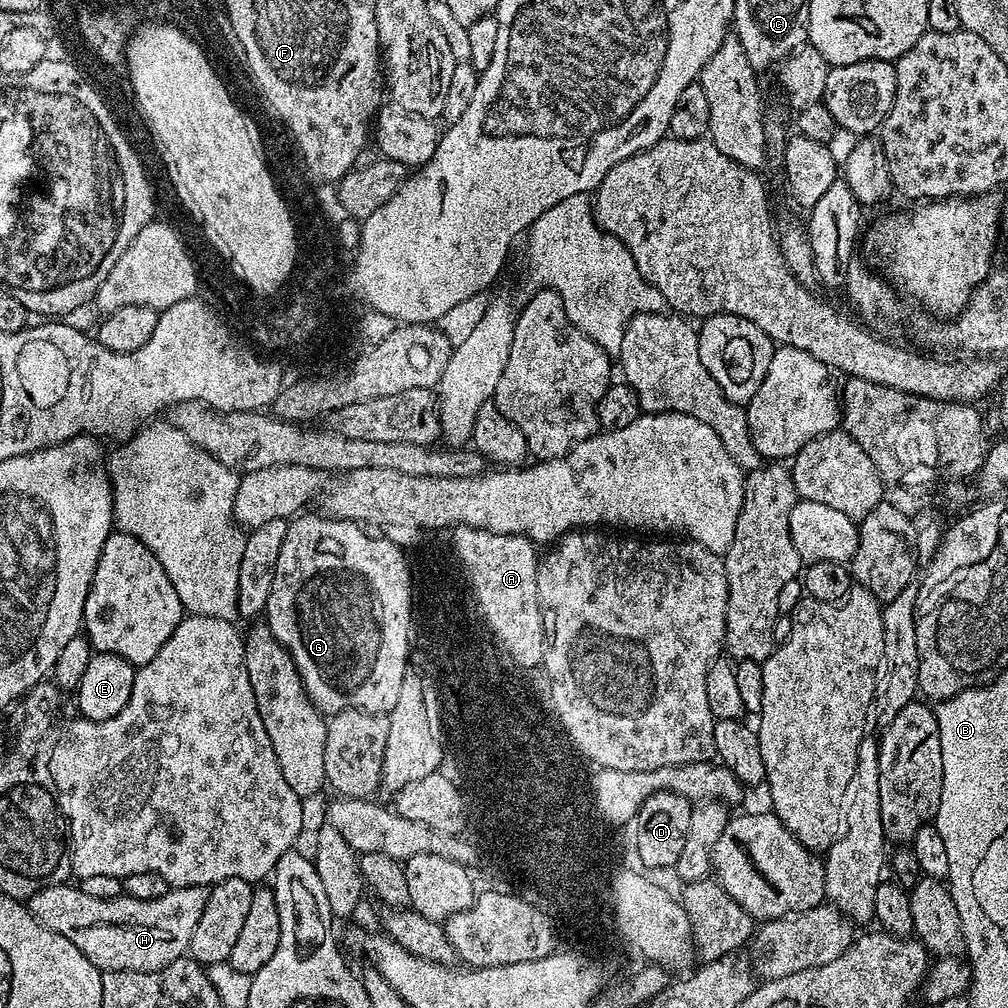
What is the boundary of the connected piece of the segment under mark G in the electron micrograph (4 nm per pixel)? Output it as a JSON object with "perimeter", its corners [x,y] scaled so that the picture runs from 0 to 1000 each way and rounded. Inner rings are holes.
{"perimeter":[[[316,510],[317,512],[302,511],[295,511],[287,519],[284,534],[280,534],[280,546],[276,550],[276,562],[272,562],[272,577],[268,581],[268,593],[261,606],[266,624],[270,626],[277,639],[290,650],[290,656],[294,659],[302,683],[306,687],[311,700],[317,706],[332,708],[340,702],[354,702],[356,706],[384,708],[389,705],[391,696],[395,696],[399,677],[407,670],[405,646],[409,643],[411,620],[405,615],[405,565],[399,554],[402,545],[394,541],[389,534],[372,536],[371,533],[364,532],[360,528],[362,525],[352,516],[326,514],[321,510]]]}

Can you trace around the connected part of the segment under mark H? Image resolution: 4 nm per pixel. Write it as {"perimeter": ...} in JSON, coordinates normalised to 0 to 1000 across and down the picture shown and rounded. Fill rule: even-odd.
{"perimeter":[[[70,876],[55,877],[38,887],[28,890],[26,900],[32,904],[34,911],[46,918],[50,923],[62,927],[62,931],[69,931],[89,954],[100,962],[108,958],[128,960],[130,964],[152,964],[187,944],[188,935],[192,931],[192,923],[196,919],[196,911],[200,911],[200,903],[204,903],[207,882],[200,881],[171,881],[161,891],[138,893],[120,887],[117,891],[89,891],[77,879]]]}

